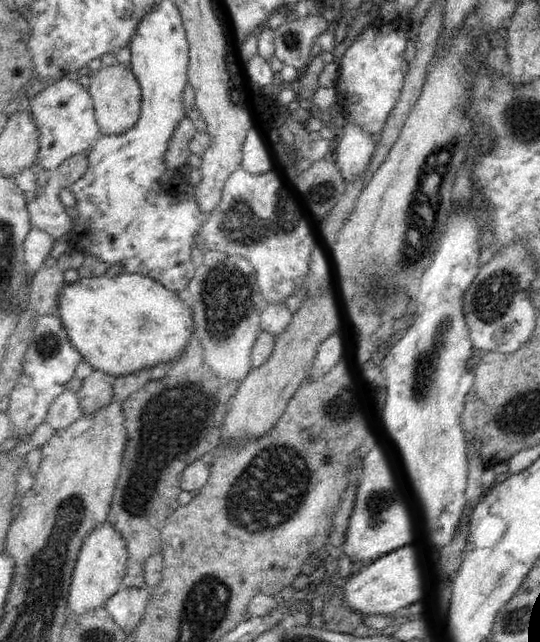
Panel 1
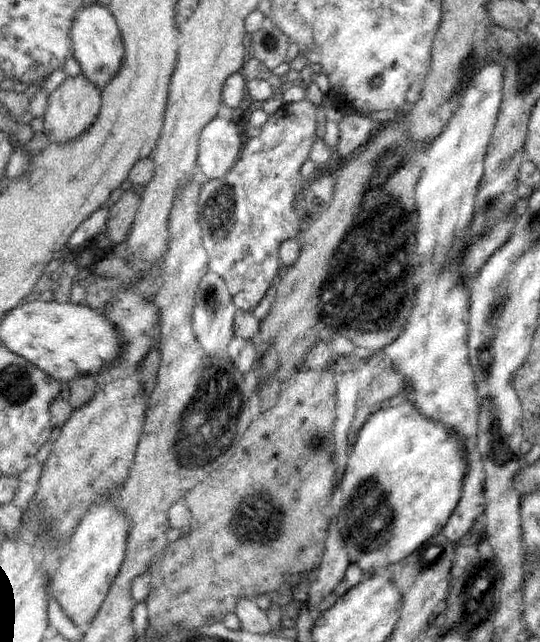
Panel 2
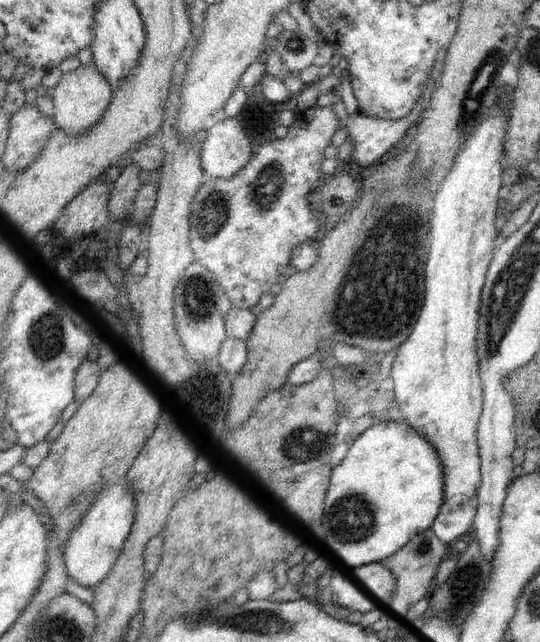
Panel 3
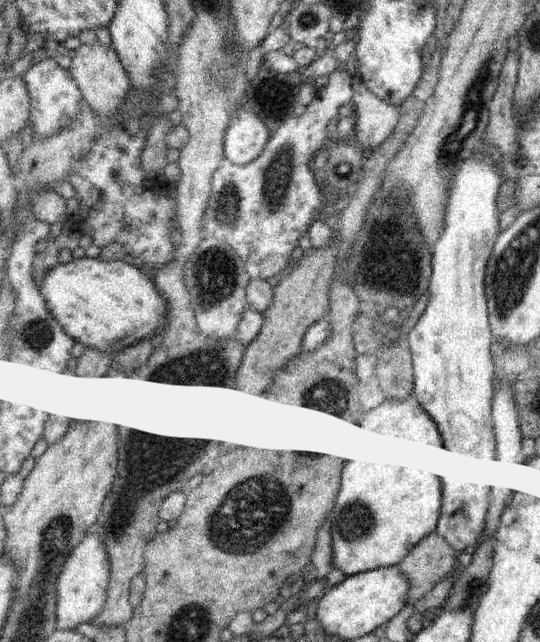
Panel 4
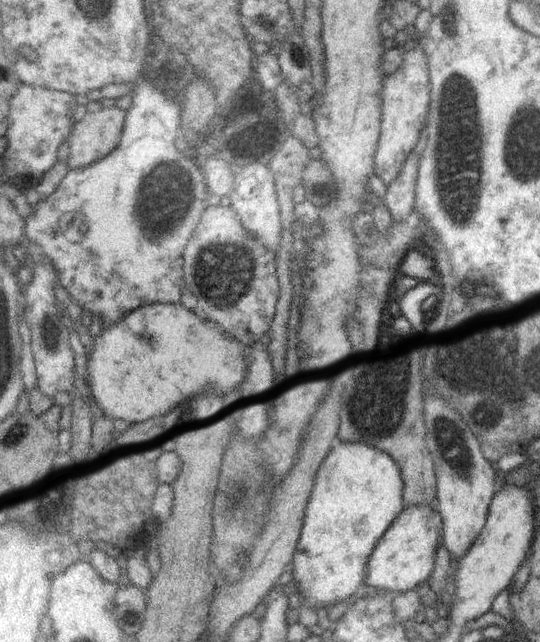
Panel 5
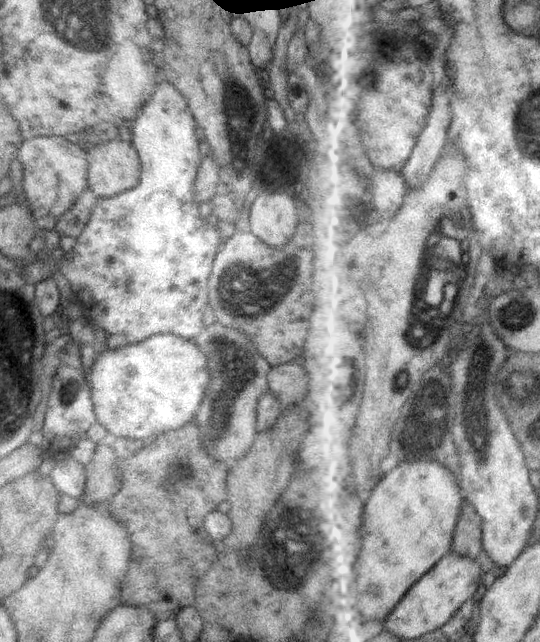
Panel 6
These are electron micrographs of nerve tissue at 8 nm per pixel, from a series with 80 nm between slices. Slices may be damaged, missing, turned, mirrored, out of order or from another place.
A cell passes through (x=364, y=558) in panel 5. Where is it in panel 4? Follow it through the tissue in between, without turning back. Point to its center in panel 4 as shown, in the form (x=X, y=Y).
(x=391, y=496)

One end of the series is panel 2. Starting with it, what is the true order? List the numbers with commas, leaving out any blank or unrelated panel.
2, 3, 4, 1, 6, 5

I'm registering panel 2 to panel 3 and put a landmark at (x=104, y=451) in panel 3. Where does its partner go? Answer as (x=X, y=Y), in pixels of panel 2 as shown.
(x=81, y=495)

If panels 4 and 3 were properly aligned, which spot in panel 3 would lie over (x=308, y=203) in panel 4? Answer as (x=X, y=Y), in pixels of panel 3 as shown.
(x=298, y=231)

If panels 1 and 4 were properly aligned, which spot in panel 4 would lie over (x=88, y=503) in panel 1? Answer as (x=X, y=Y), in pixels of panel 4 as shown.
(x=73, y=527)

